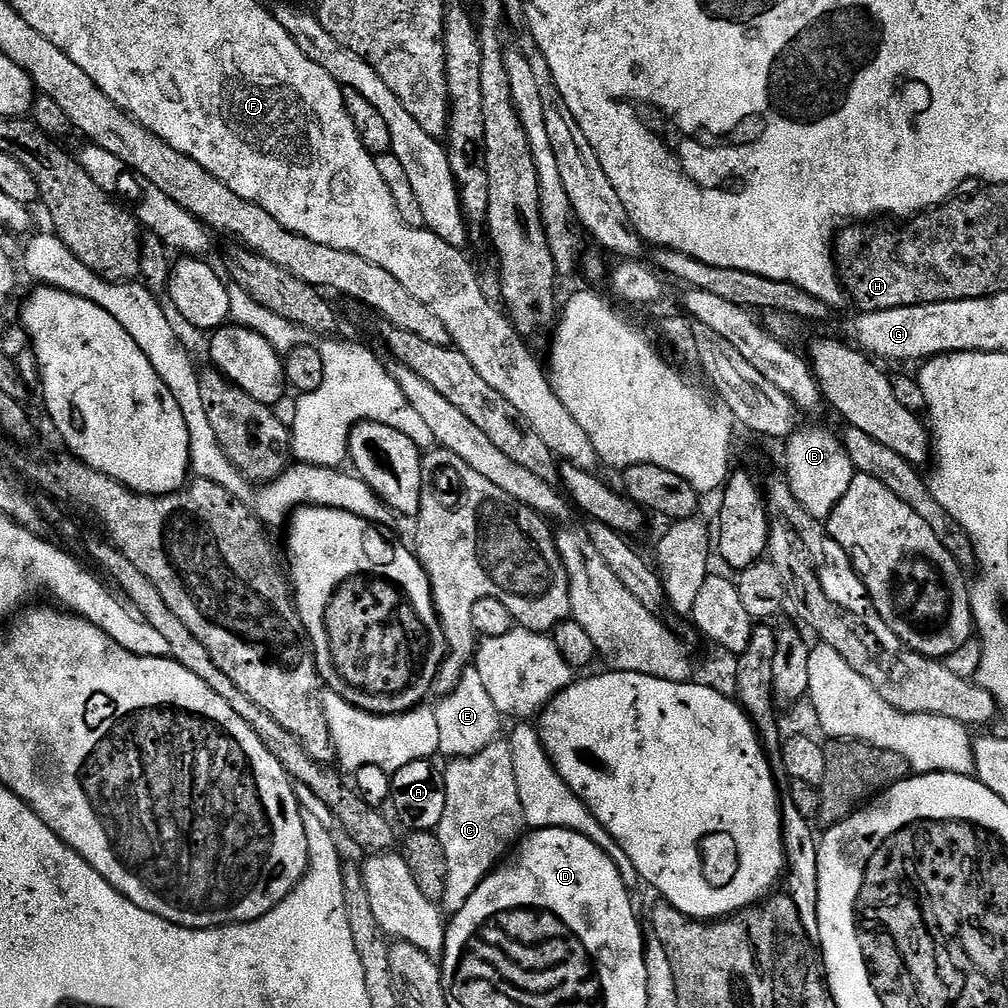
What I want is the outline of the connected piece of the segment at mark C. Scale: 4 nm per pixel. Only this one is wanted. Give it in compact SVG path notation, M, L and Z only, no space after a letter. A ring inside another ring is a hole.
M497 738L478 754L457 756L447 763L448 769L445 767L442 772L446 810L442 810L442 822L434 831L442 842L442 850L446 850L446 894L442 908L445 913L454 914L470 902L470 894L509 855L526 825L507 739Z

